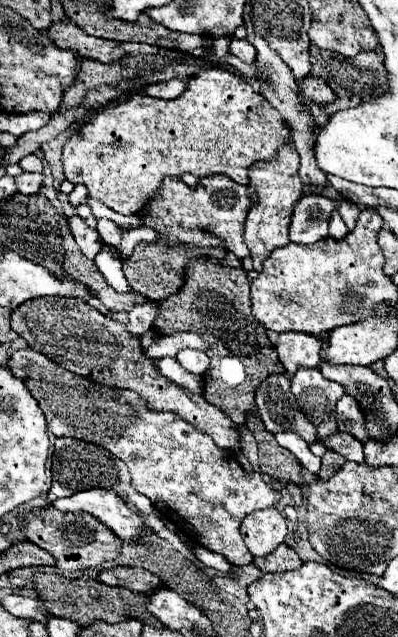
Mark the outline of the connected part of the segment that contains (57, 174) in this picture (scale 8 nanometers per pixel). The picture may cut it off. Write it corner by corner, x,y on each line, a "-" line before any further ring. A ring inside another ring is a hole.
75,123
73,127
69,127
67,131
60,133
55,139
41,146
43,156
51,167
53,187
57,191
60,191
61,184
66,179
63,171
63,164
61,162
63,145
65,144
65,141
71,138
71,133
75,133
77,129
79,129
79,123

